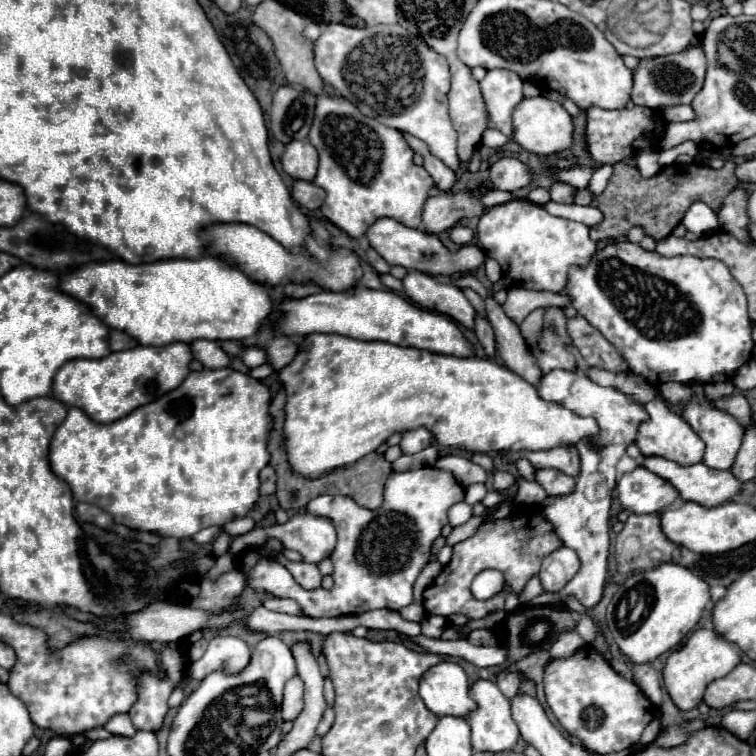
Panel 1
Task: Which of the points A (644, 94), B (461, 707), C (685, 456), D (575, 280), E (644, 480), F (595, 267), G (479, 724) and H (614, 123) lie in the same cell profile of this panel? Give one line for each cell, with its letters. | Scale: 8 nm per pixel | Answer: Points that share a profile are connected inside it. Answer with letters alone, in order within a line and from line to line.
A
B
C
D F
E
G
H

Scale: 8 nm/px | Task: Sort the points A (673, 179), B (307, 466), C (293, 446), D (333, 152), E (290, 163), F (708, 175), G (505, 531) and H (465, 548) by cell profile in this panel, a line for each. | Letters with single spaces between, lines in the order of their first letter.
A F
B C
D
E
G H

